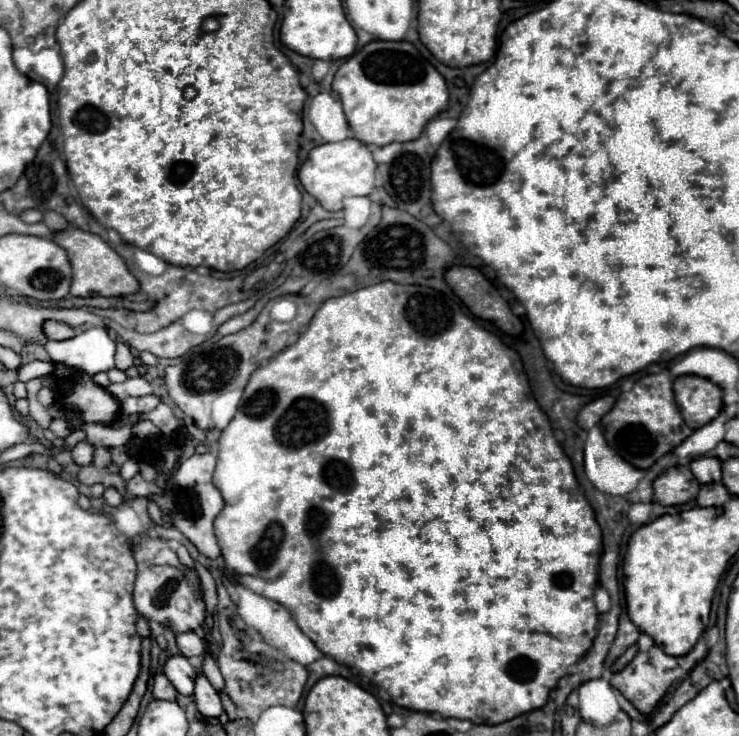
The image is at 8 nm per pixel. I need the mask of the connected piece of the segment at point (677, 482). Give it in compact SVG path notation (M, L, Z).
M672 466L654 480L654 502L662 506L686 504L698 496L700 484L688 466Z

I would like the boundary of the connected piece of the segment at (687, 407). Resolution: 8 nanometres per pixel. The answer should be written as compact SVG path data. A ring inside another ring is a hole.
M700 376L674 378L674 394L678 408L692 430L708 424L722 410L722 390Z

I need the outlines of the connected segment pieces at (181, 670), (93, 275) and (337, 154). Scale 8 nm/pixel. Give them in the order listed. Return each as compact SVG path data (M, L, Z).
M174 654L168 656L164 662L164 674L168 676L168 680L174 684L174 688L184 694L184 696L192 696L194 692L194 668L190 666L188 658L182 654Z
M64 228L64 230L56 230L52 240L62 246L68 254L70 266L72 266L72 286L70 286L70 294L72 296L92 296L100 294L106 298L118 298L118 296L132 296L138 290L138 282L136 278L130 274L126 262L96 234L92 232L84 232L80 228Z
M356 138L334 144L322 144L310 150L306 162L298 170L298 178L306 192L310 192L328 212L342 210L342 200L350 196L368 196L376 182L376 162L368 146Z

